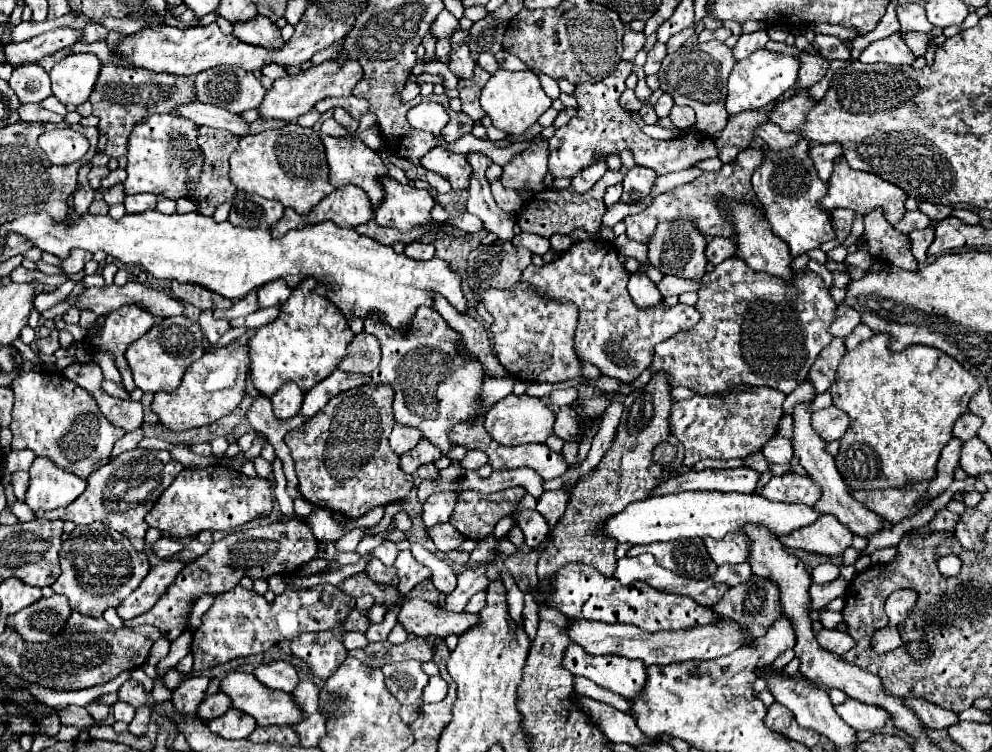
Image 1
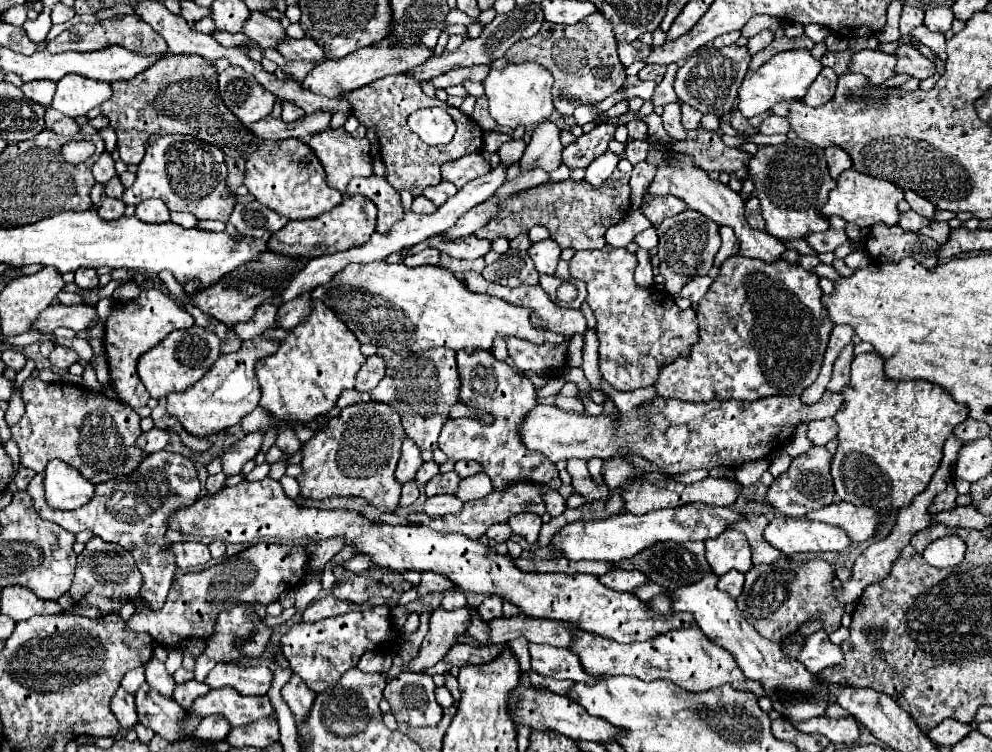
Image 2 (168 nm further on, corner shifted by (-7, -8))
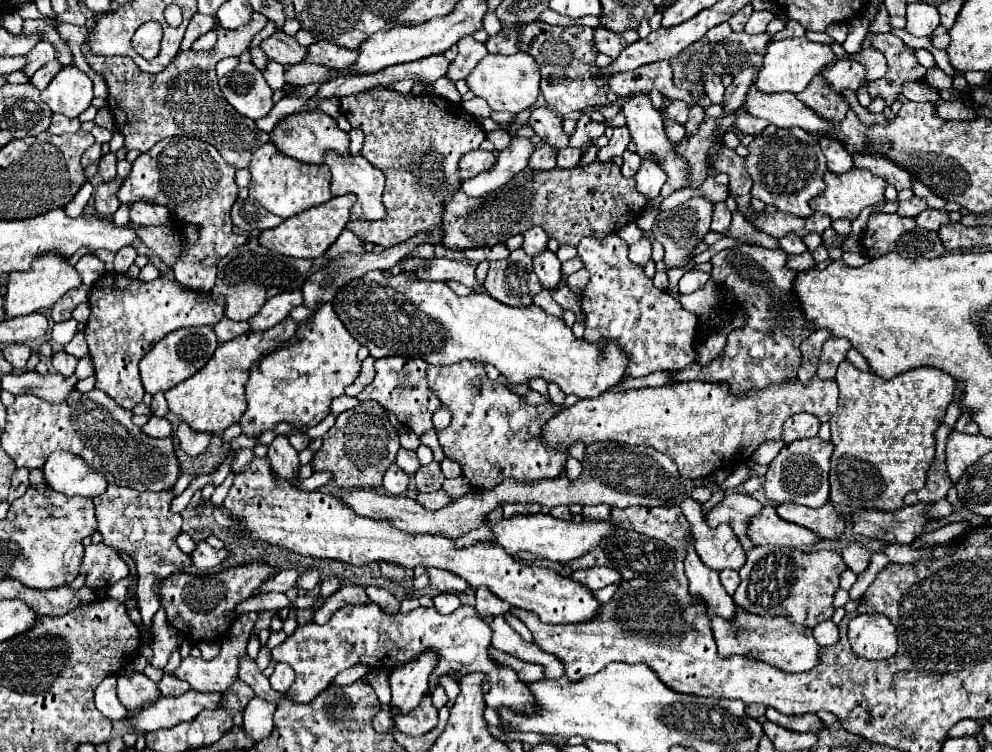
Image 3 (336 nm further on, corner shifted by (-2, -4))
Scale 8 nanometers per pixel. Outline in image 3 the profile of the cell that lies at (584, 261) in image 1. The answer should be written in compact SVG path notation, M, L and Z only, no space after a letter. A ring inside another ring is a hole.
M608 234L606 238L582 238L578 244L578 258L590 272L590 282L580 296L582 314L586 322L584 340L598 344L600 348L616 342L628 356L628 370L624 378L640 378L658 370L682 370L696 358L694 340L698 334L698 318L684 310L678 300L674 300L666 290L658 290L652 280L644 274L640 266L628 260L628 244L618 234Z

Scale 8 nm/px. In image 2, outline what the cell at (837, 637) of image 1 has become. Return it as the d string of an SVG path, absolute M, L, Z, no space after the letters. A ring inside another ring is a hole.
M817 630L809 638L803 638L801 634L789 634L781 640L781 646L787 644L801 644L797 660L803 662L805 668L811 670L811 674L819 674L823 668L843 662L843 652L837 644L831 644L825 630Z

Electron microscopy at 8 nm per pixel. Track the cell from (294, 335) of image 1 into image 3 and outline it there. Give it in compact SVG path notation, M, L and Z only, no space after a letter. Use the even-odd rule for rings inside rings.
M320 302L314 314L298 324L294 340L266 354L250 370L246 382L248 408L240 418L242 434L248 438L258 438L282 420L294 426L316 426L330 414L332 398L342 396L360 370L360 360L356 358L360 344L350 336L328 302Z

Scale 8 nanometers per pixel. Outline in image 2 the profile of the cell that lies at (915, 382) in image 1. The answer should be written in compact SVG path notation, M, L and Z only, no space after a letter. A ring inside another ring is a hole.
M875 352L859 354L853 358L851 380L841 390L841 394L845 396L845 404L835 414L835 422L839 426L839 446L831 462L831 476L835 482L837 496L855 506L897 510L909 506L911 500L929 486L941 462L943 442L953 432L953 428L967 418L967 406L955 402L945 388L927 380L887 380L883 372L883 358Z

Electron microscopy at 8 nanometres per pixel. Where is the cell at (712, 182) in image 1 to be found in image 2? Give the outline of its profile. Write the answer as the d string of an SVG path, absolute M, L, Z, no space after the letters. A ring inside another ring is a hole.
M649 196L645 206L641 208L641 212L645 214L645 218L653 224L661 224L663 218L671 216L671 214L679 214L687 210L687 206L675 198L675 196L663 196L663 198L655 198L655 196Z

